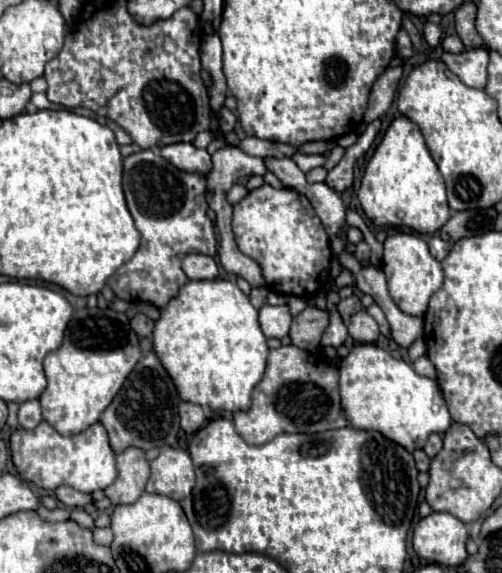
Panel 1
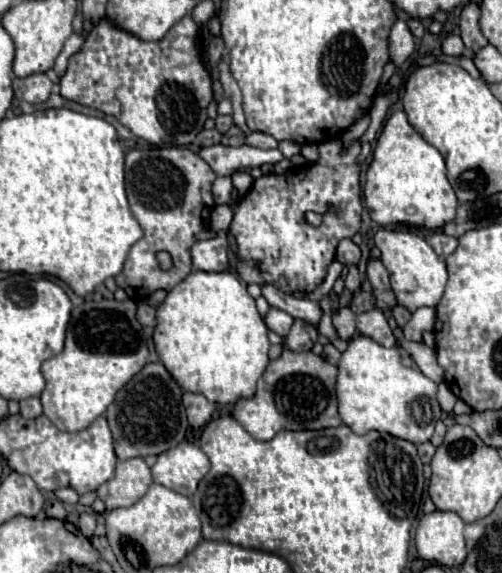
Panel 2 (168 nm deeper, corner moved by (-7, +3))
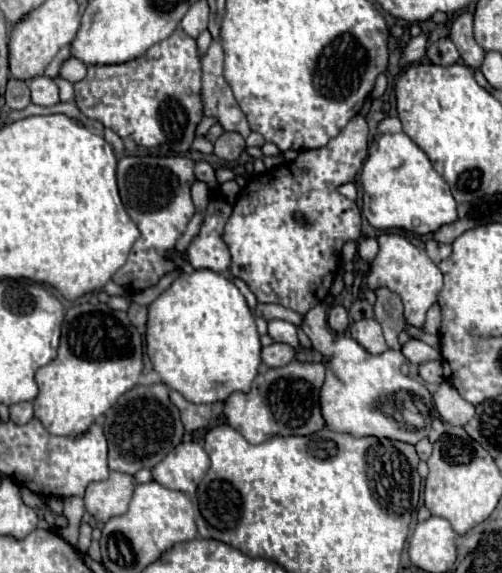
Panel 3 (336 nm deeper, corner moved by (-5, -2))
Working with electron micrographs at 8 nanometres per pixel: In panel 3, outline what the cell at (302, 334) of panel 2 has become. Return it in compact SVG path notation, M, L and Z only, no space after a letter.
M271 343L269 347L263 347L261 359L269 367L283 367L295 359L295 349L287 343Z

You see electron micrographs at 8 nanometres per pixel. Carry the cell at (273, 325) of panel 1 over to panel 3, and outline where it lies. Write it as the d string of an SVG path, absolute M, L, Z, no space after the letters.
M279 319L269 321L269 335L271 335L271 339L277 341L277 343L289 343L289 345L295 347L297 351L301 351L302 349L302 347L299 346L299 339L297 339L297 327L295 327L293 323L279 321Z

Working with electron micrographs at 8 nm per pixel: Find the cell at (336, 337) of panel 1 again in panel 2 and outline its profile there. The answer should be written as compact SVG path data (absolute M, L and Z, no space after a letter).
M339 308L333 314L333 326L343 340L353 338L353 334L355 334L355 314L349 308Z

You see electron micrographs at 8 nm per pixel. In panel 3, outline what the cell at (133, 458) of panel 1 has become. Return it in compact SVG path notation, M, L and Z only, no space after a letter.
M113 471L107 481L91 483L85 493L85 509L97 519L107 521L123 515L129 507L137 483L133 475Z

